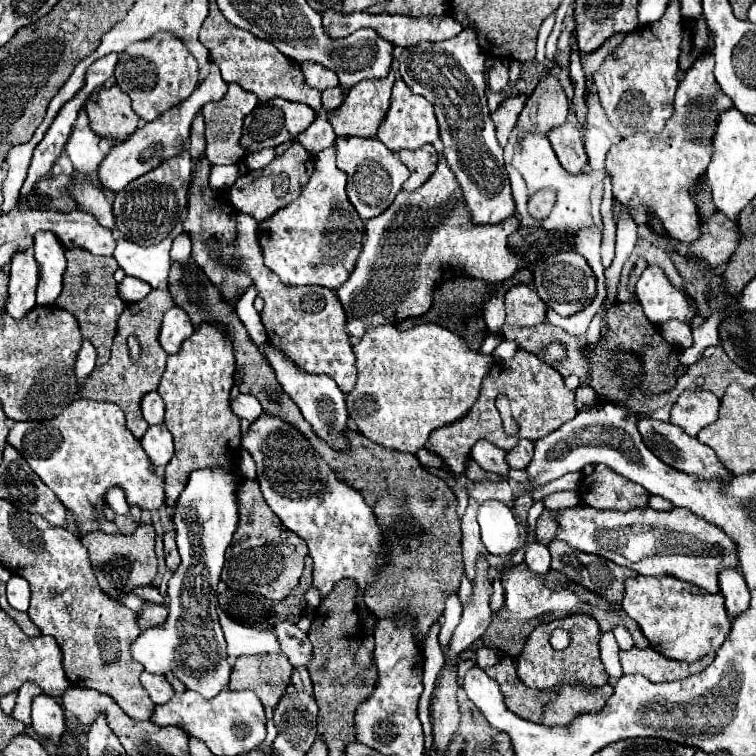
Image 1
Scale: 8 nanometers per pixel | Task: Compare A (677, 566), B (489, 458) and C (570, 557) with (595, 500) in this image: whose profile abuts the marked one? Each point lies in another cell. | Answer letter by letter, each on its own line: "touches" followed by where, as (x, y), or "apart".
A: touches (612, 509)
B: apart
C: apart

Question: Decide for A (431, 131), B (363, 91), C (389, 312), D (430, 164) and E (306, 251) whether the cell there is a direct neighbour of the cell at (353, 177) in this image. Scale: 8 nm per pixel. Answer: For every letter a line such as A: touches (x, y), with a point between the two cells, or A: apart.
A: touches (385, 145)
B: touches (357, 136)
C: touches (385, 209)
D: touches (406, 167)
E: touches (346, 185)

